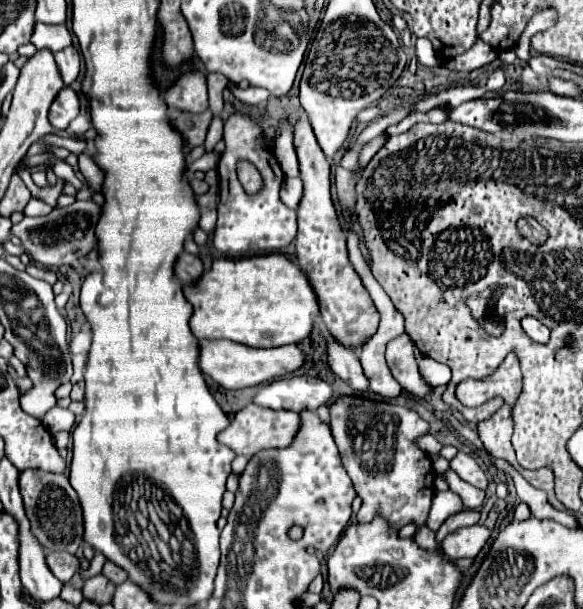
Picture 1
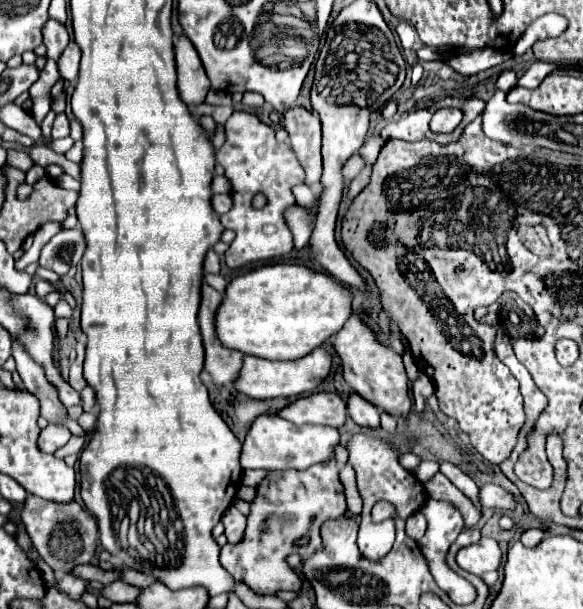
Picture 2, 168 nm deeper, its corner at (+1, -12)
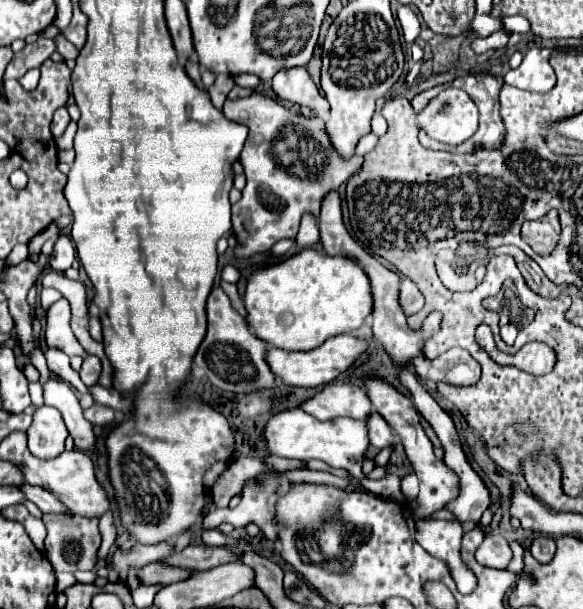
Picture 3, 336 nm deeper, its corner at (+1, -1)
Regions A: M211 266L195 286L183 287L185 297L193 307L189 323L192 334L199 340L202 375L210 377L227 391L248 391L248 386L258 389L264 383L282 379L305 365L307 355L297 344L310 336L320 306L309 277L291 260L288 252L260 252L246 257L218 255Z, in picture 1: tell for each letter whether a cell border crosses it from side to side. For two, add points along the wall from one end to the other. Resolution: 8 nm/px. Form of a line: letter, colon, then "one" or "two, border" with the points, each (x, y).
A: two, border (199, 341), (205, 338), (224, 338), (254, 347), (273, 347), (290, 343), (296, 345)

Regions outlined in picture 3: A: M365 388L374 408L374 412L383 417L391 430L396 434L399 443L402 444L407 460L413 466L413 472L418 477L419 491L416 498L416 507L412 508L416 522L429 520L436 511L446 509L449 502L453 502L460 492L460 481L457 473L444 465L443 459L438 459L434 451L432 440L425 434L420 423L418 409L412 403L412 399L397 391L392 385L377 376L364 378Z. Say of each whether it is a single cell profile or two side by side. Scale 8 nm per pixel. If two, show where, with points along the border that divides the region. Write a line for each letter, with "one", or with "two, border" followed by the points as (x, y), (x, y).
A: one

